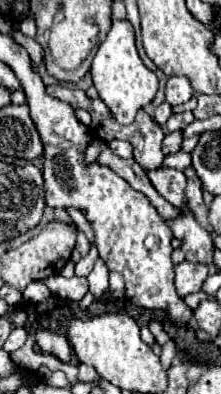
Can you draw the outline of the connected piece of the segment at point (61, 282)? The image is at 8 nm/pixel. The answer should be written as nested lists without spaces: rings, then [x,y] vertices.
[[[50,276],[44,280],[46,286],[50,288],[52,294],[68,300],[82,300],[84,294],[88,292],[88,280],[86,278],[64,278],[64,276]]]

